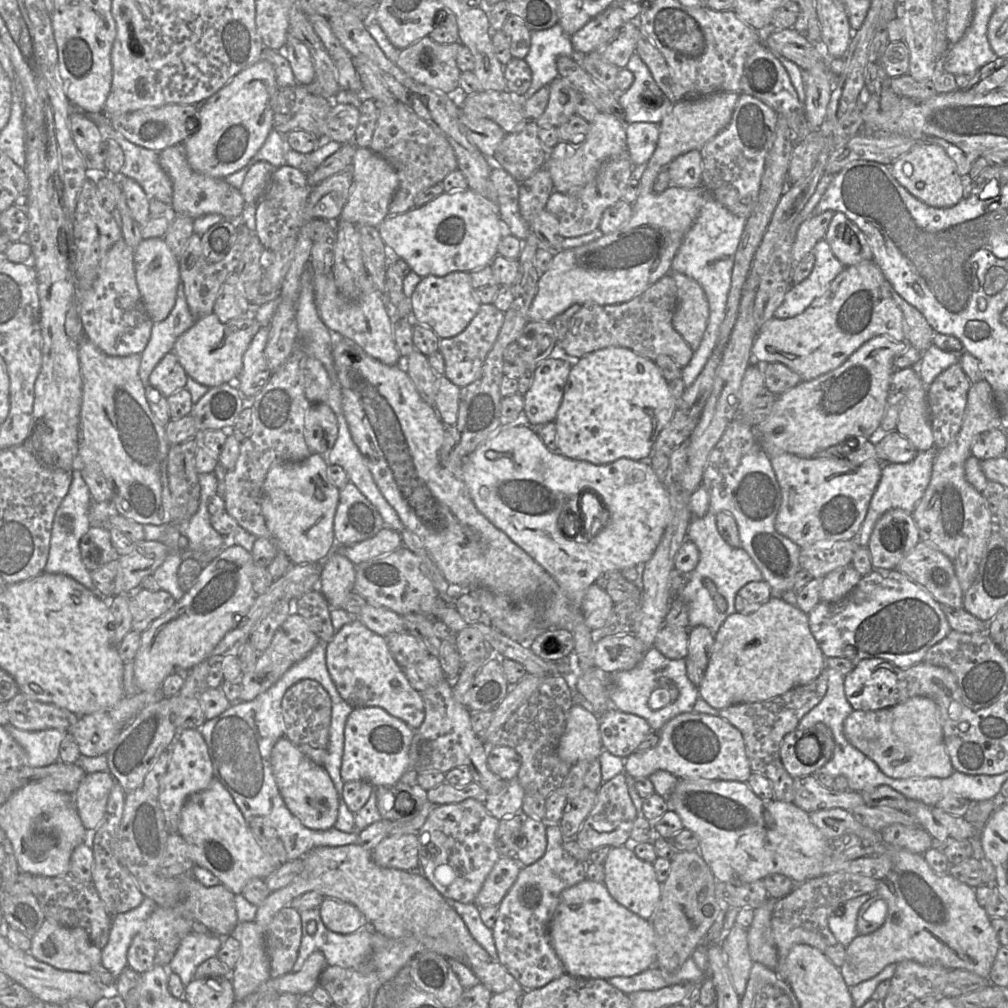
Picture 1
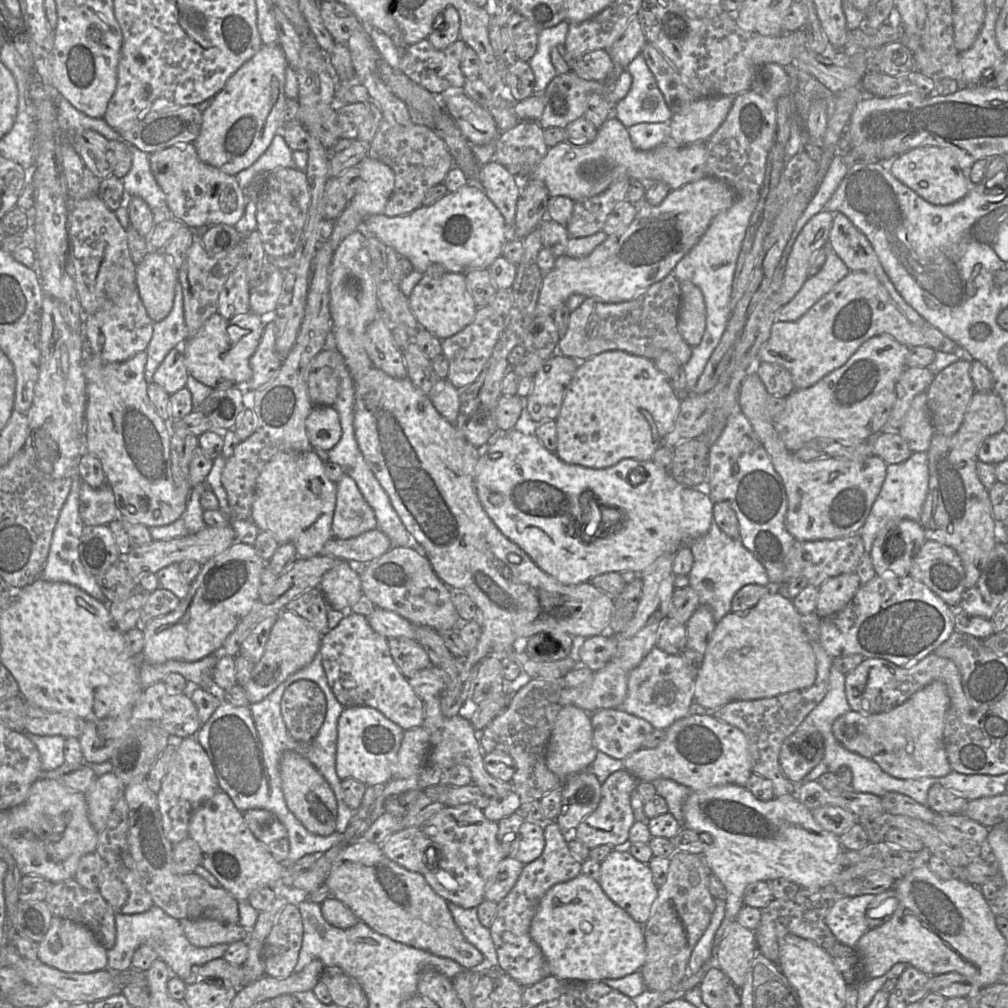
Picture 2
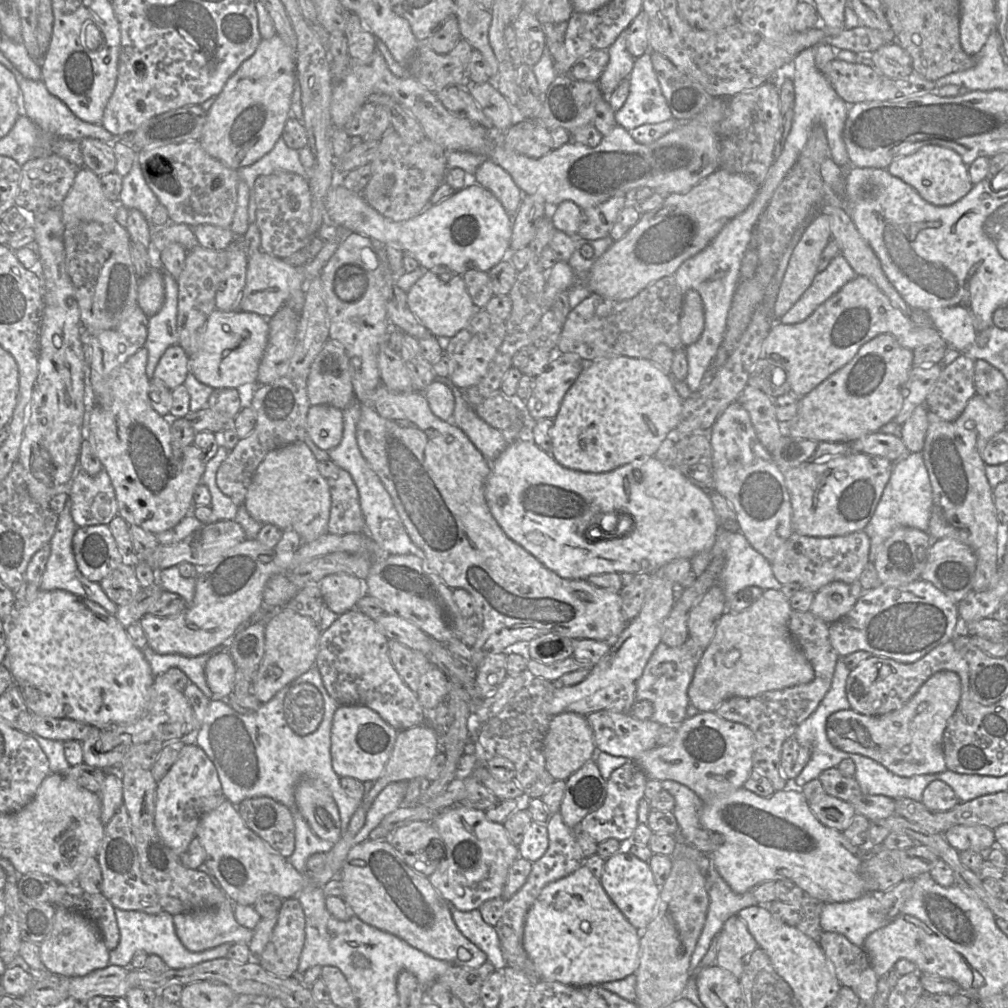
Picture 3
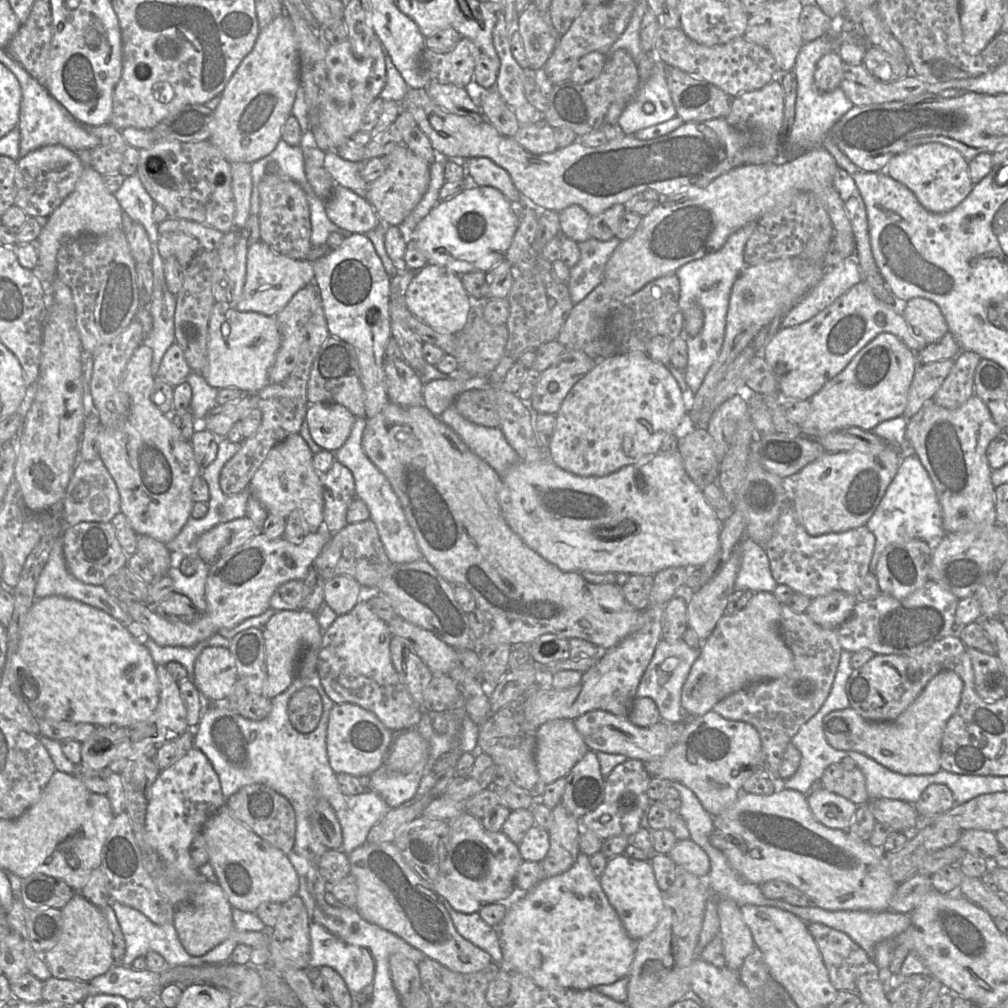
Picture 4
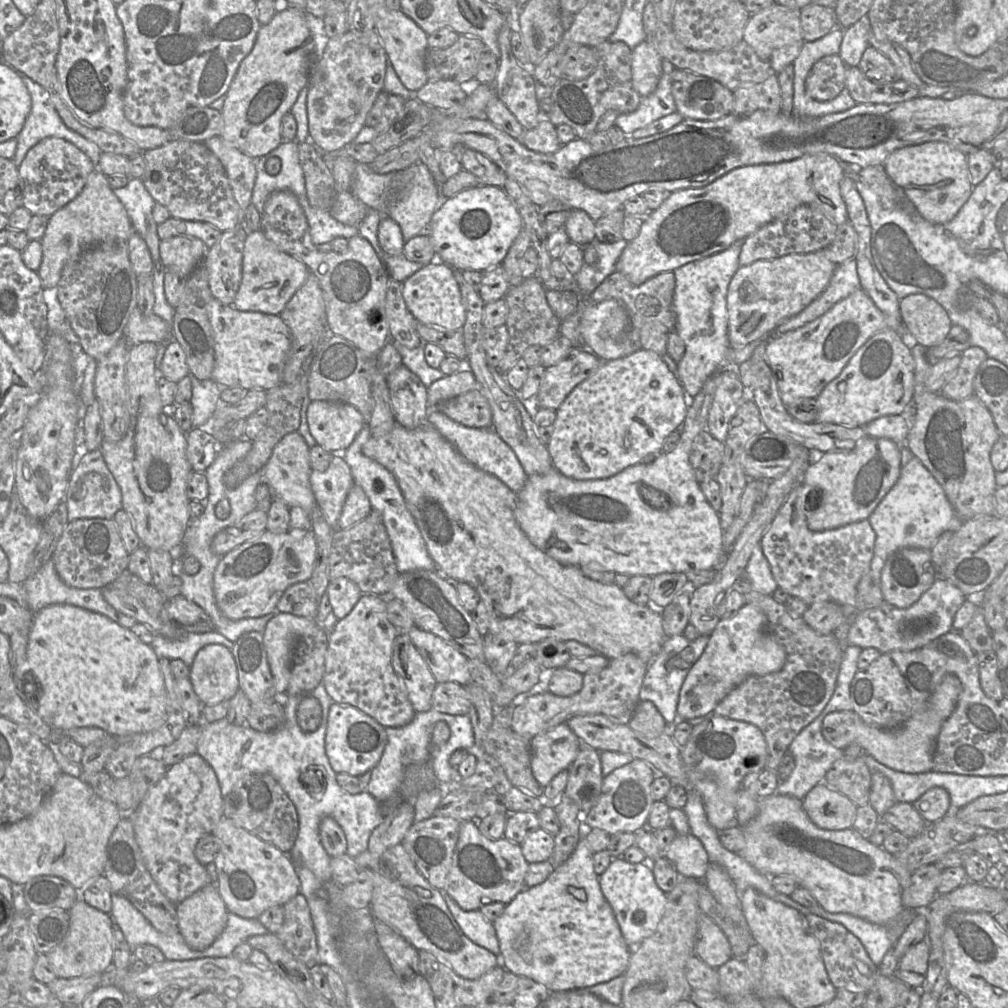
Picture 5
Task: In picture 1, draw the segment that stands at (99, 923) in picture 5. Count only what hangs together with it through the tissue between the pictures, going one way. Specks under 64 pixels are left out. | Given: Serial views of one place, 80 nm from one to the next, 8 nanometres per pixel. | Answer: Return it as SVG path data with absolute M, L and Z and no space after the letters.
M46 919L38 932L31 938L30 954L38 961L47 963L56 969L80 973L90 973L101 964L102 950L90 940L88 933L80 927L70 928Z

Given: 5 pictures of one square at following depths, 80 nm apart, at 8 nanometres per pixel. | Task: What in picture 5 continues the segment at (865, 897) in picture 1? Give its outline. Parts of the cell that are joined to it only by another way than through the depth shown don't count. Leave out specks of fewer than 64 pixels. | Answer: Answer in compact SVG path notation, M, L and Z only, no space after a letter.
M793 901L793 908L804 916L812 913L843 925L860 940L877 967L916 916L914 909L905 908L888 925L878 925L847 913L829 913L820 905L808 908Z

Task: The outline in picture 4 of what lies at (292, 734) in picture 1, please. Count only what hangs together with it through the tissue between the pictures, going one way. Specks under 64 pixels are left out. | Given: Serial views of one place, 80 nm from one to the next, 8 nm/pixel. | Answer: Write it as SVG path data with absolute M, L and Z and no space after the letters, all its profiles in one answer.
M304 687L291 696L287 710L292 727L301 734L308 734L317 728L323 704L316 689Z

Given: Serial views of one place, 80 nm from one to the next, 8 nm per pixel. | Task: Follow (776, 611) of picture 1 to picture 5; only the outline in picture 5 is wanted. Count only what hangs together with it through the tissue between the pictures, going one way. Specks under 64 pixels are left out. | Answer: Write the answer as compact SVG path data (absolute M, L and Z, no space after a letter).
M747 603L735 616L720 619L709 636L708 644L688 672L679 694L679 719L710 715L715 707L747 677L764 676L780 671L786 662L786 651L766 629L766 616L755 603Z

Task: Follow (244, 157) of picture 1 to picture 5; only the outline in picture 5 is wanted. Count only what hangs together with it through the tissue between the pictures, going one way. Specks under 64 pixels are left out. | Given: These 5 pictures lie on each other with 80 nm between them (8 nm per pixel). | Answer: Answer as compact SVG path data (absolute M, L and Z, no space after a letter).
M282 4L272 20L260 28L252 51L240 63L225 94L222 139L254 159L276 149L283 141L282 118L300 91L308 88L313 63L315 44L306 10Z

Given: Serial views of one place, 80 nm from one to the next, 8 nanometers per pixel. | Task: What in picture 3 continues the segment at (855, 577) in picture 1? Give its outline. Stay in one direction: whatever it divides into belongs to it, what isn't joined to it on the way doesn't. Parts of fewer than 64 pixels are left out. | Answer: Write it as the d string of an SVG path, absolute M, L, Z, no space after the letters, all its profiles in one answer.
M859 581L851 584L831 582L815 593L810 611L827 624L834 623L853 608L861 593Z

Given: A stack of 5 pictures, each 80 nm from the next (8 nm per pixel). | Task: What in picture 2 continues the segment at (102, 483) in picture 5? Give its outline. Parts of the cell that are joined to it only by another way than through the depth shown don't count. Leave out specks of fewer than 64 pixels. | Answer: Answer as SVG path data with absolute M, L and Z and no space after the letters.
M81 480L79 513L85 526L108 525L112 520L119 518L112 488L106 483L101 488L93 488Z

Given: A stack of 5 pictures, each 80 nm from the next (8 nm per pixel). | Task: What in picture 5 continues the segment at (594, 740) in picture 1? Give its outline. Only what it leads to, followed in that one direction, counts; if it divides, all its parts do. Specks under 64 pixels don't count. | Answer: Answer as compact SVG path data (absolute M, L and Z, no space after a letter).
M566 722L534 736L531 769L537 782L545 788L558 773L568 770L582 745Z

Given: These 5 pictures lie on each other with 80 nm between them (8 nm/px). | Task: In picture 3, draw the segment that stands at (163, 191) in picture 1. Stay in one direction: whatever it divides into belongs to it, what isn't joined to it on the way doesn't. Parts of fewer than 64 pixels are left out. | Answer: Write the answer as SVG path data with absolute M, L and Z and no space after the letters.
M138 151L137 159L134 161L131 170L122 180L118 204L123 205L127 209L139 210L149 225L152 226L152 214L159 201L144 180L138 162Z

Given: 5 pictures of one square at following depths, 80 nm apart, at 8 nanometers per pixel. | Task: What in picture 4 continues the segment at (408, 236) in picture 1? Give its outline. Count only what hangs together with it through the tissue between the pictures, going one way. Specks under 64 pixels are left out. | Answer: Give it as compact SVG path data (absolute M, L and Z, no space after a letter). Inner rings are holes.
M334 185L330 198L325 201L325 210L344 236L366 234L380 224L372 205L344 186ZM476 185L450 199L439 201L416 226L411 239L425 255L428 264L444 266L459 276L474 271L487 273L494 266L505 261L518 225L519 216L516 206L499 190Z

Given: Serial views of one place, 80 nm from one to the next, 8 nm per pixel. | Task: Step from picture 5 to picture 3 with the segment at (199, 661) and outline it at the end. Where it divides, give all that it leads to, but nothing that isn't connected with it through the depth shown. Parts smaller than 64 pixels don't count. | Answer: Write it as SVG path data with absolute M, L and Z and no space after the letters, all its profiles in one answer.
M221 651L209 658L205 665L205 678L213 695L225 700L233 693L236 670L228 651Z

